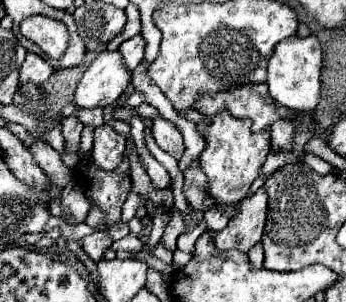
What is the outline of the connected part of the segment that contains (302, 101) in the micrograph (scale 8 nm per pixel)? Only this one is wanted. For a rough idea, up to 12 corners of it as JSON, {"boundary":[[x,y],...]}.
{"boundary":[[289,37],[267,69],[269,95],[293,111],[319,103],[321,47]]}

